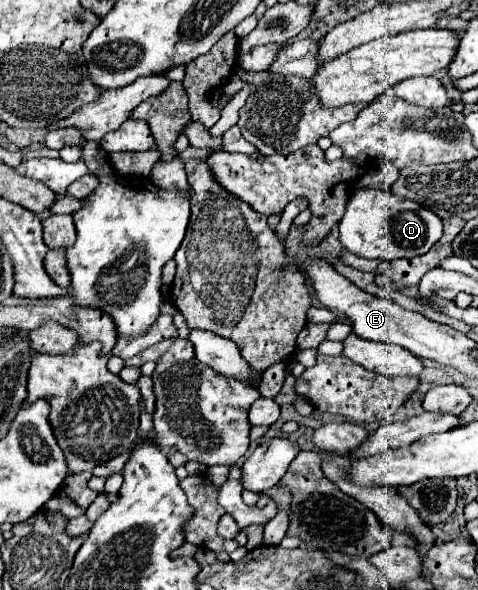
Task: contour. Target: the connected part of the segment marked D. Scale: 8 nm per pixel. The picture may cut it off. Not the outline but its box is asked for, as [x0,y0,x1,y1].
[338,188,442,262]

